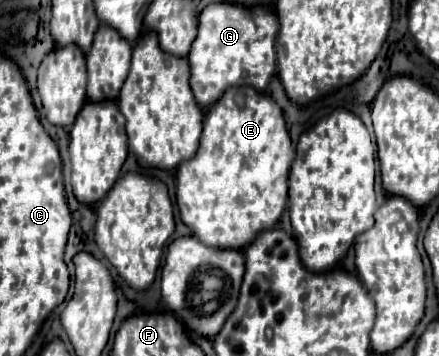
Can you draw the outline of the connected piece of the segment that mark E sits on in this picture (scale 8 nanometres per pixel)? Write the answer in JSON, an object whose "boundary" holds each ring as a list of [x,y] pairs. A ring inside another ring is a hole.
{"boundary":[[[229,87],[207,111],[197,155],[177,169],[177,205],[181,221],[207,247],[245,249],[261,231],[273,229],[279,223],[287,203],[287,175],[293,157],[295,149],[279,105],[267,93],[259,93],[253,87]]]}

